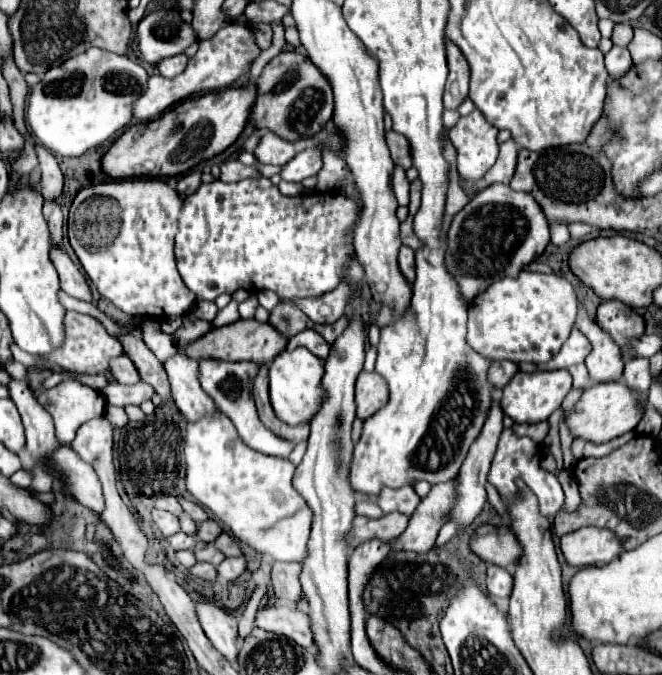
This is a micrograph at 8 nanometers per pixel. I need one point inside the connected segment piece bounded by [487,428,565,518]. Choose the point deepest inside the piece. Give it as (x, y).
(524, 464)

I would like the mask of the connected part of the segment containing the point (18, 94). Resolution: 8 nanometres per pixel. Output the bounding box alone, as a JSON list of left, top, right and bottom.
[3,58,31,138]

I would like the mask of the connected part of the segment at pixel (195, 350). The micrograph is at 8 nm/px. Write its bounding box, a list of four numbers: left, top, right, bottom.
[187,318,287,362]

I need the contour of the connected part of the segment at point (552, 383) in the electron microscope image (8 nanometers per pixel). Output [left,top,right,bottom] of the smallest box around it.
[501,370,571,424]

